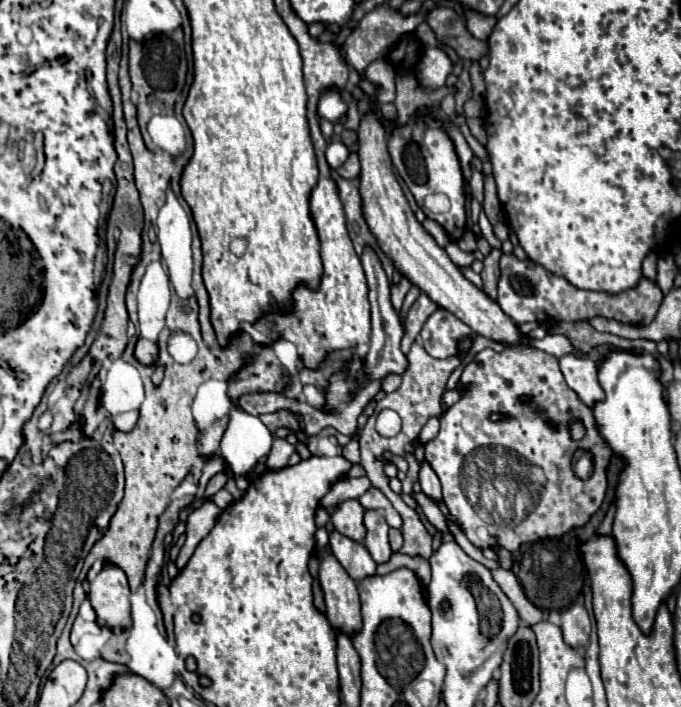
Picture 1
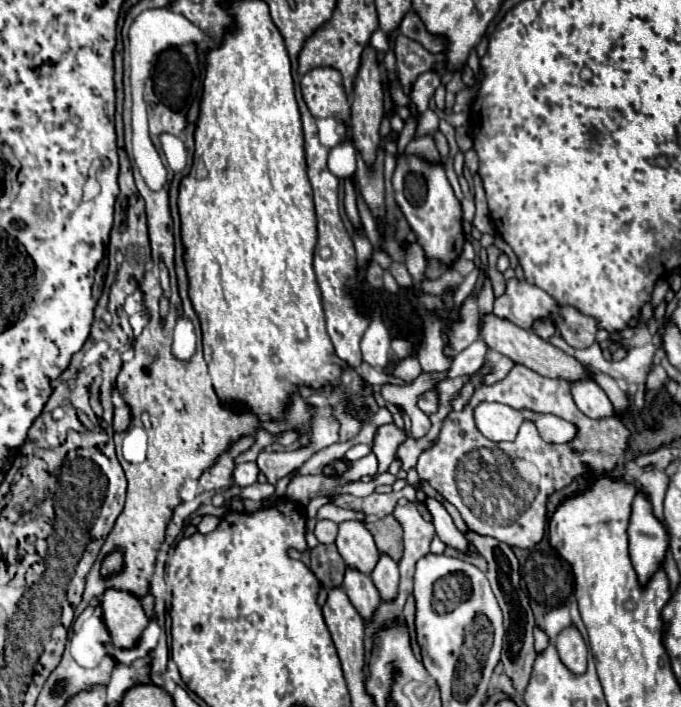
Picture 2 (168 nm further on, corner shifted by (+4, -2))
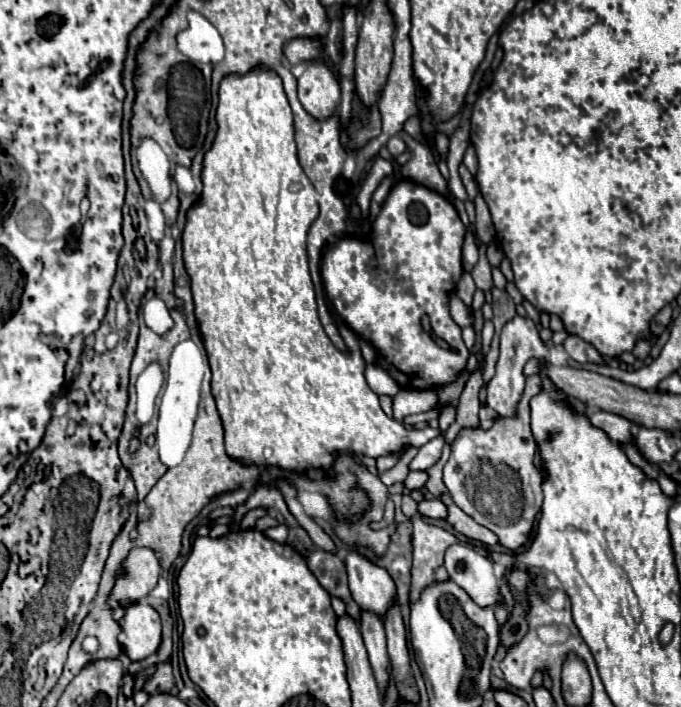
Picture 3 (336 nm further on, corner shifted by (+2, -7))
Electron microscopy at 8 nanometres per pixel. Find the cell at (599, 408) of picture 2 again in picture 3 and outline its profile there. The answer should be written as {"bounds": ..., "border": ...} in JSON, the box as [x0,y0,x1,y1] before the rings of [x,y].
{"bounds":[589,410,631,444],"border":[[[597,410],[589,416],[589,422],[595,426],[595,428],[601,428],[613,442],[619,442],[619,444],[627,444],[631,442],[631,432],[629,432],[629,426],[631,422],[619,414],[613,414],[613,412],[605,412],[605,410]]]}

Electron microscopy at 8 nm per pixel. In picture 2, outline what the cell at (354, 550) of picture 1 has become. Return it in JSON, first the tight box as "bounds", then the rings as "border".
{"bounds":[343,569,381,621],"border":[[[347,569],[345,581],[343,581],[343,589],[345,589],[349,601],[353,603],[353,607],[357,609],[357,613],[363,617],[363,621],[369,621],[373,617],[375,609],[381,603],[377,587],[373,585],[371,577],[363,575],[359,571]]]}

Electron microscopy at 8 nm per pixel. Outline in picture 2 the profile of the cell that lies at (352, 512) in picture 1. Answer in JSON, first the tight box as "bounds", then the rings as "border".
{"bounds":[335,521,379,575],"border":[[[361,521],[339,523],[339,535],[335,543],[349,569],[371,575],[373,565],[377,565],[379,551],[375,547],[373,535]]]}

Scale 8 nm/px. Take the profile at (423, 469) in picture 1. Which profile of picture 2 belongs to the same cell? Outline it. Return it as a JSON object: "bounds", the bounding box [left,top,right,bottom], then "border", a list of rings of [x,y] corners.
{"bounds":[425,497,469,555],"border":[[[427,497],[425,501],[427,509],[431,511],[433,515],[433,525],[437,529],[437,537],[447,545],[447,547],[453,547],[457,549],[461,555],[465,555],[469,551],[469,541],[465,539],[465,535],[455,527],[451,515],[445,511],[445,507],[437,501],[437,499],[431,499]]]}

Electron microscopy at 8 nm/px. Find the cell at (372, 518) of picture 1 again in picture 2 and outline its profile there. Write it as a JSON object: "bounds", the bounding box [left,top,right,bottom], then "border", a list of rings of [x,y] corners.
{"bounds":[371,555,399,601],"border":[[[387,555],[379,557],[379,563],[377,563],[375,571],[371,573],[371,579],[383,601],[393,601],[393,597],[397,597],[399,569],[391,557],[387,557]]]}

